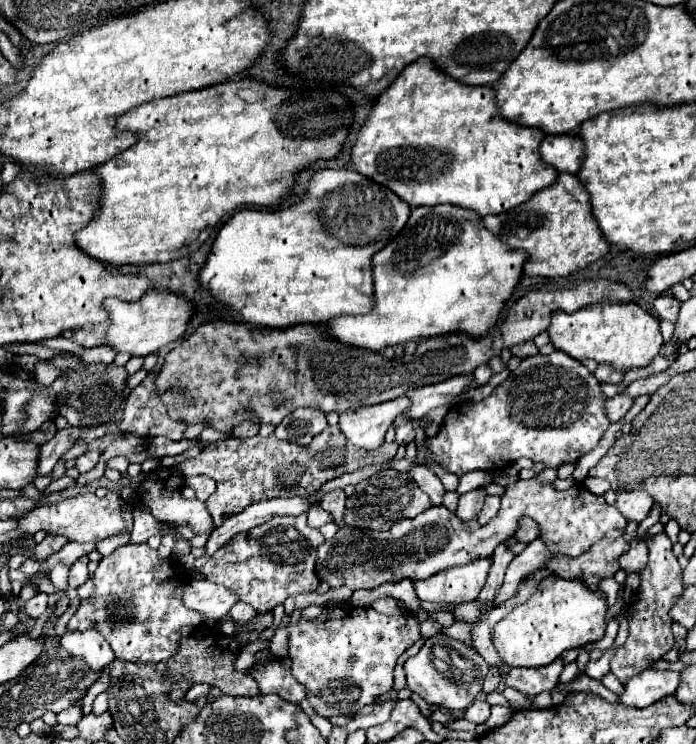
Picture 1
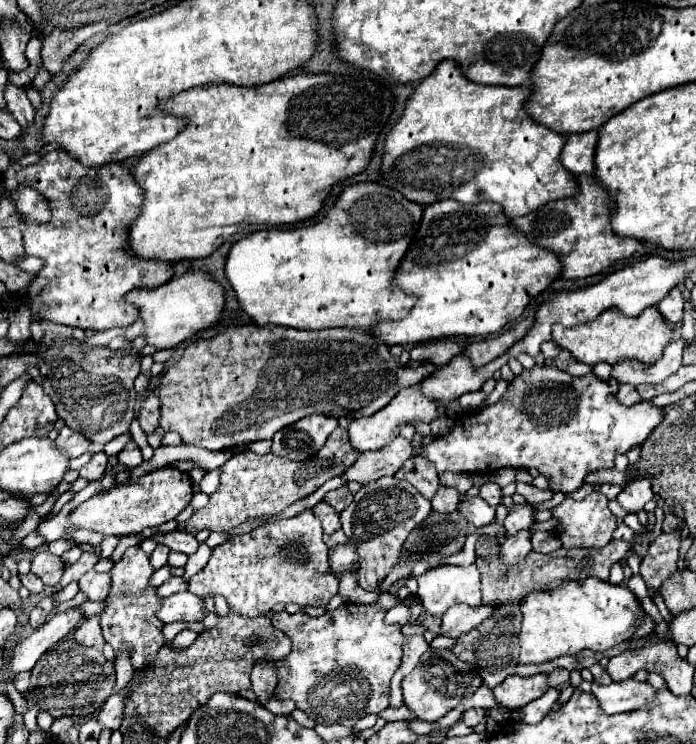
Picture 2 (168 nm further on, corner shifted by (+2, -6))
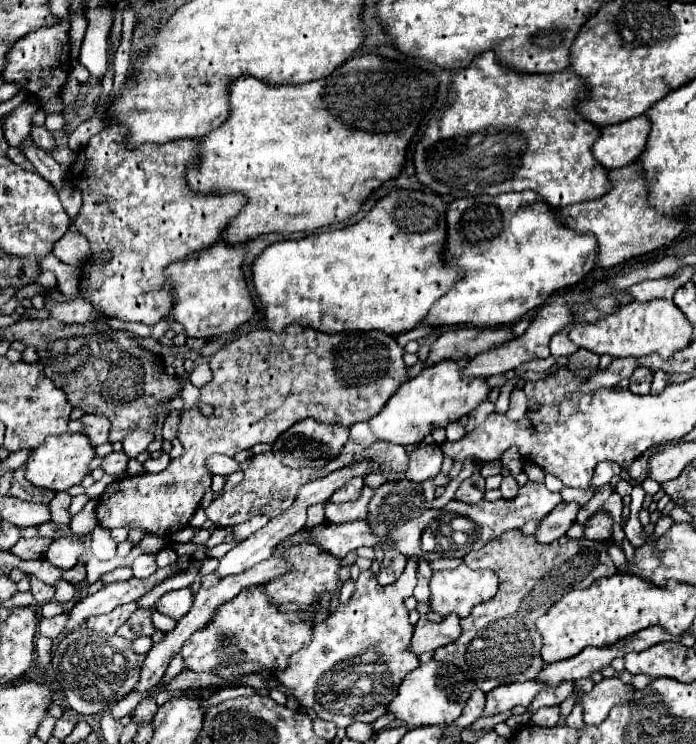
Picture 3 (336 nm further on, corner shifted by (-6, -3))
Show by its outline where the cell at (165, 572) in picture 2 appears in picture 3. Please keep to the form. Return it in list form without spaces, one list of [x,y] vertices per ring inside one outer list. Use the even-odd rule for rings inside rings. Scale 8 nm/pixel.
[[[129,602],[129,604],[123,604],[119,608],[115,608],[113,612],[109,614],[101,614],[101,616],[89,616],[87,618],[87,626],[91,630],[101,630],[101,632],[107,632],[107,634],[115,634],[125,622],[127,618],[137,610],[137,604],[135,602]]]

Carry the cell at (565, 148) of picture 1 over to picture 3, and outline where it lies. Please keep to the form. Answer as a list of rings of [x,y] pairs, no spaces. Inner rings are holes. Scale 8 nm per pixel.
[[[647,116],[635,120],[625,120],[623,124],[613,124],[601,128],[601,136],[593,146],[593,154],[605,168],[623,168],[643,154],[647,138],[651,132],[651,122]]]

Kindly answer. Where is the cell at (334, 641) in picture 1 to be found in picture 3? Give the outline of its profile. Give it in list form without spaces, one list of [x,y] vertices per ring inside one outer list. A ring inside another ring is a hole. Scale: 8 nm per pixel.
[[[409,560],[401,578],[391,586],[381,586],[371,572],[361,572],[355,584],[355,592],[349,602],[339,604],[337,610],[323,622],[313,628],[313,640],[309,648],[299,650],[291,656],[289,666],[275,676],[287,688],[291,688],[291,696],[297,696],[305,708],[313,708],[319,718],[335,722],[339,728],[347,728],[353,722],[373,722],[375,718],[385,714],[387,704],[399,690],[401,680],[419,666],[419,660],[413,652],[407,652],[407,644],[413,636],[413,626],[407,618],[407,608],[403,604],[405,596],[413,594],[417,584],[417,562]]]

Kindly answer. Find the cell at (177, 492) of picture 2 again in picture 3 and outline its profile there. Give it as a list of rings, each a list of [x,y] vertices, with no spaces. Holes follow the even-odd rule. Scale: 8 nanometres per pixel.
[[[299,324],[287,326],[275,334],[271,330],[253,330],[229,344],[225,344],[211,358],[213,380],[201,388],[201,402],[213,406],[213,414],[205,416],[199,408],[185,410],[179,424],[179,442],[183,442],[183,454],[173,458],[167,470],[159,474],[141,474],[117,478],[97,500],[97,520],[103,528],[139,528],[155,536],[171,536],[183,530],[201,498],[211,488],[213,474],[205,468],[205,460],[211,454],[235,456],[241,450],[253,448],[261,442],[275,442],[291,424],[315,418],[325,424],[353,426],[355,422],[377,416],[395,390],[407,380],[407,366],[403,364],[401,346],[393,336],[385,332],[339,332],[323,334]]]

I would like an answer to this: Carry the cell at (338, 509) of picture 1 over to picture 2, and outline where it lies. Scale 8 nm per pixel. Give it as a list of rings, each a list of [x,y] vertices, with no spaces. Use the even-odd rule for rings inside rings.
[[[339,487],[339,489],[335,489],[335,491],[329,491],[329,493],[325,493],[325,497],[323,497],[323,501],[325,501],[327,505],[331,505],[335,511],[343,511],[343,507],[345,507],[347,503],[351,503],[351,499],[353,499],[353,495],[347,491],[347,487]]]

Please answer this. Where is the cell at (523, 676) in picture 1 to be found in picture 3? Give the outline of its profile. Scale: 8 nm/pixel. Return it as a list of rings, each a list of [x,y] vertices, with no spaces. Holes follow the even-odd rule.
[[[537,680],[501,684],[487,694],[487,706],[485,706],[483,716],[495,716],[515,706],[529,706],[541,688],[543,684],[539,684]]]

